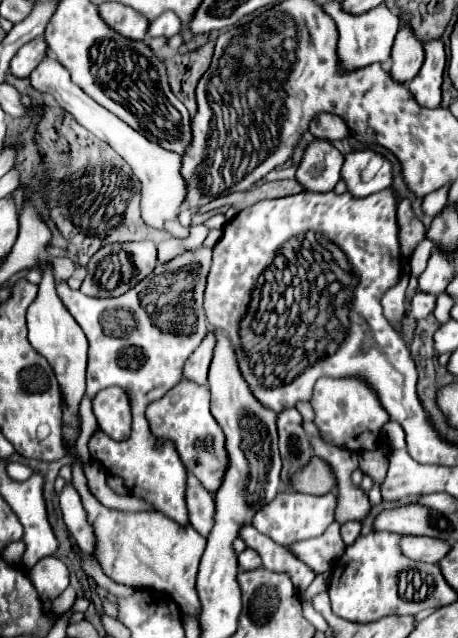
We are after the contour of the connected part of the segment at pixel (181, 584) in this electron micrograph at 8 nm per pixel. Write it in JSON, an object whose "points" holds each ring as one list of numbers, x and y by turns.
{"points":[[81,460,73,466,73,486,79,492,83,506,89,514,89,522,97,534,97,554,103,572,119,584,127,586,145,586,167,592,179,604,181,612,199,616,199,600,195,590,195,576,205,550,205,538,199,536,189,524,181,526,171,518,165,518,161,512,119,512,105,508,85,484,81,476]]}

